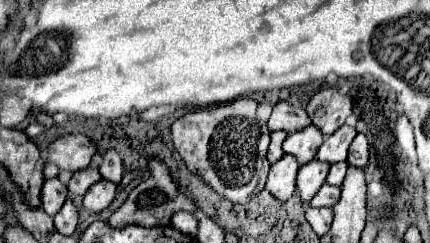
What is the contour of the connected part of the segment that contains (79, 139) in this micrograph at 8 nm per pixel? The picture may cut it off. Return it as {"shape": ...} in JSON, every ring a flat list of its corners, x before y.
{"shape":[[83,134,63,136,63,138,57,138,49,146,47,162,55,164,59,170,77,172,77,170,83,170,89,166,95,152,97,152,97,148,87,136,83,136]]}

